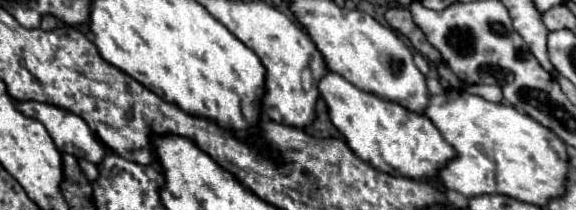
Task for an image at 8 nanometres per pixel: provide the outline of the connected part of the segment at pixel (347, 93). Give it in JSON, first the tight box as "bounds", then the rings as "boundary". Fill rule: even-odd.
{"bounds":[319,72,455,178],"boundary":[[[327,72],[319,80],[319,94],[327,104],[333,126],[345,138],[347,146],[377,170],[405,178],[431,178],[455,156],[453,146],[443,140],[441,132],[427,116],[411,112],[397,102],[379,98],[377,94],[363,92],[335,72]]]}

